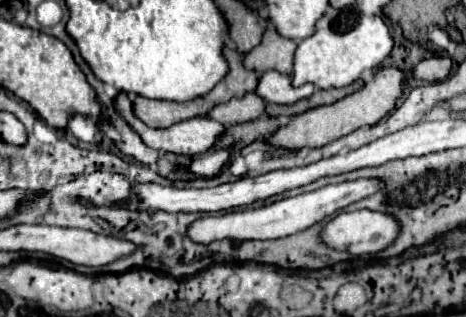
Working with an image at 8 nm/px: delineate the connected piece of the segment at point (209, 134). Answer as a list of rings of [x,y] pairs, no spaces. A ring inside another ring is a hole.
[[[119,93],[115,97],[115,109],[121,117],[125,117],[125,121],[129,121],[129,125],[133,125],[133,129],[137,129],[137,135],[141,137],[141,141],[145,141],[145,145],[149,145],[151,149],[157,149],[157,151],[171,151],[171,153],[179,153],[179,155],[195,155],[195,153],[205,153],[209,151],[217,137],[225,131],[225,127],[213,119],[207,119],[207,117],[193,117],[193,119],[185,119],[185,121],[179,121],[167,129],[151,129],[147,127],[143,121],[139,121],[133,113],[133,103],[131,99],[127,97],[127,93]]]

